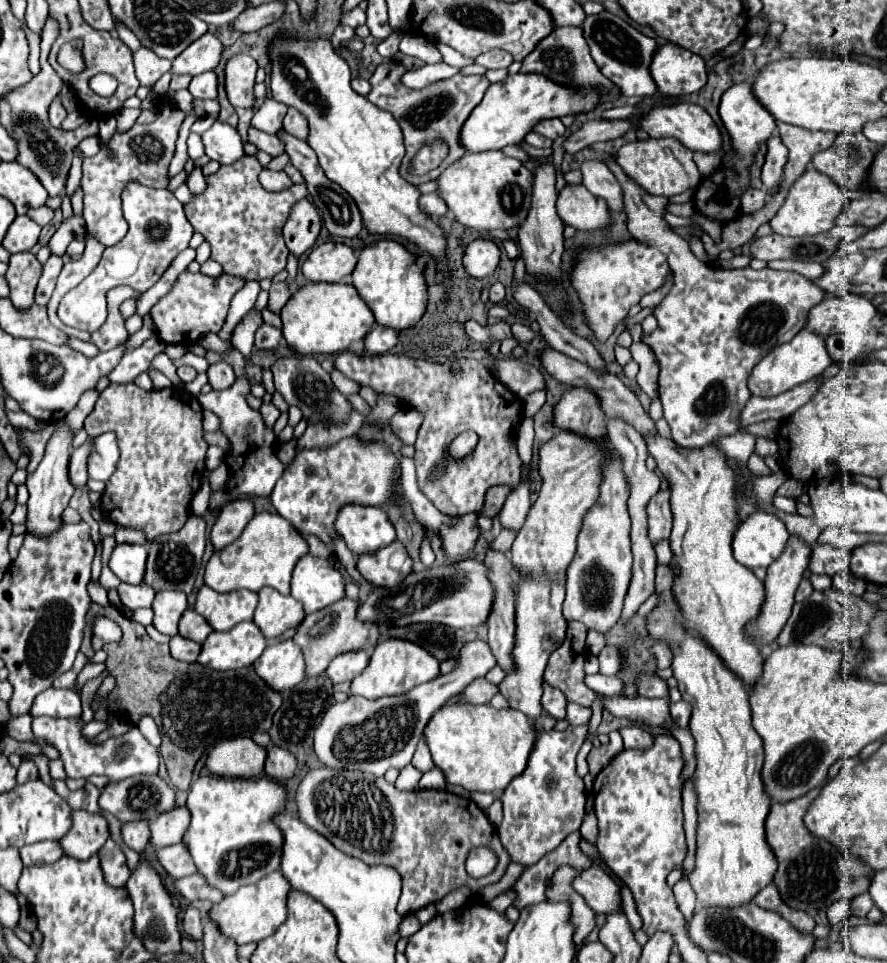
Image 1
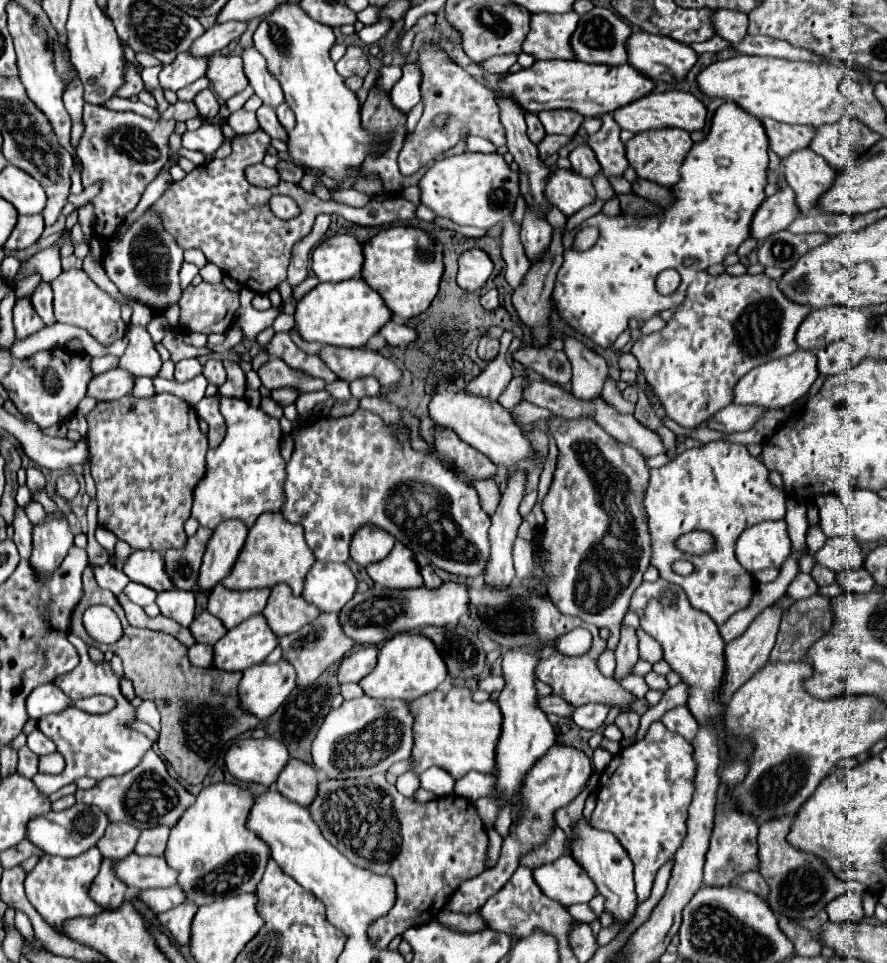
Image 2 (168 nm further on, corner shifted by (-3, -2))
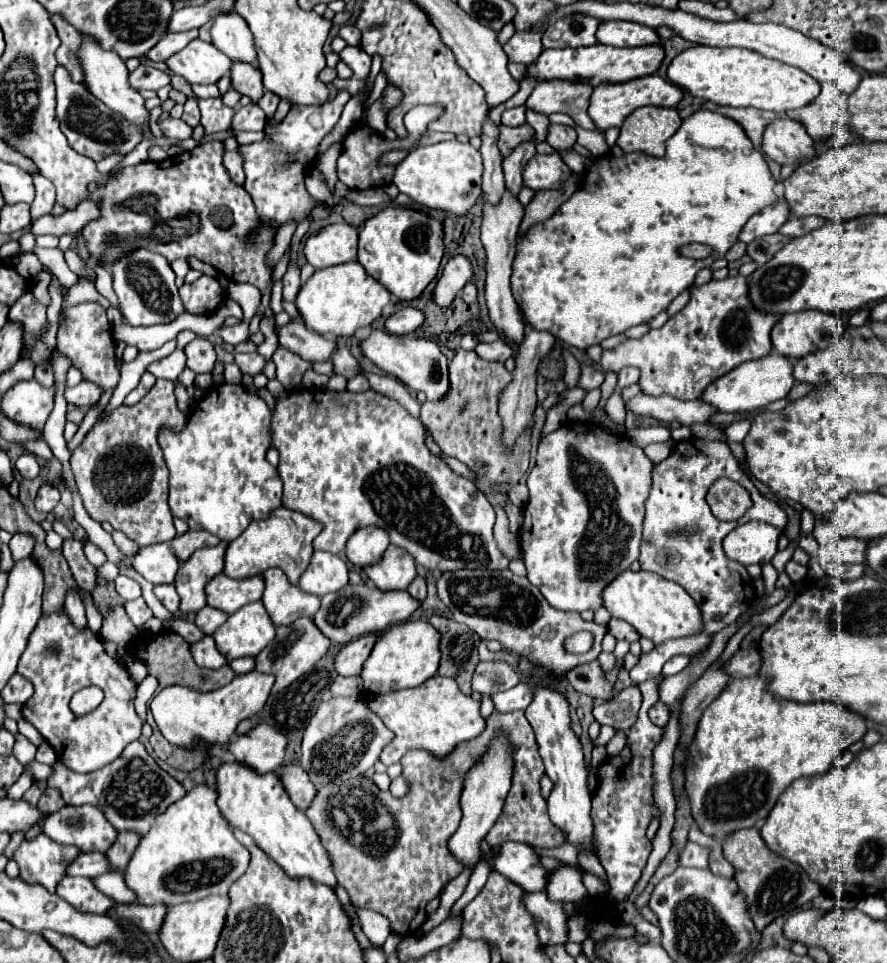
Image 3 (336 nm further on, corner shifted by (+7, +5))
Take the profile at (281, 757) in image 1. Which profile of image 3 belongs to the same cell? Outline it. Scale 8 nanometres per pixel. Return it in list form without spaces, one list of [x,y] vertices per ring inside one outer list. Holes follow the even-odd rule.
[[[285,765],[281,771],[281,779],[283,779],[283,785],[285,785],[293,805],[297,809],[305,811],[317,795],[317,789],[309,781],[309,775],[305,775],[305,771],[299,765]]]

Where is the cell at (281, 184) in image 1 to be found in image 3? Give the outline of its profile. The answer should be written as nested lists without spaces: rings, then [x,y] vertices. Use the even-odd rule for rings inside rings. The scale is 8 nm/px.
[[[225,151],[223,163],[225,163],[225,169],[229,171],[229,177],[233,179],[233,183],[243,185],[245,173],[243,173],[243,159],[241,159],[241,155],[237,151]]]

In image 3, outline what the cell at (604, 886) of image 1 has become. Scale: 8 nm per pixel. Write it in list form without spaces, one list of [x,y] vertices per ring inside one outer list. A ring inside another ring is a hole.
[[[503,843],[495,859],[495,871],[517,883],[523,891],[543,891],[547,871],[539,865],[537,853],[525,843]]]

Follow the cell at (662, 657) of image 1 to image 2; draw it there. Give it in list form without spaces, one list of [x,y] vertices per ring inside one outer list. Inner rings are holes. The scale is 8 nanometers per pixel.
[[[637,628],[637,636],[639,636],[639,658],[647,660],[651,664],[661,662],[663,660],[663,652],[661,652],[659,644],[649,634],[645,634],[641,628]]]

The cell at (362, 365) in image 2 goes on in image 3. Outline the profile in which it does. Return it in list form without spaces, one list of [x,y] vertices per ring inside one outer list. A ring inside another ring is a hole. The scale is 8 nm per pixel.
[[[289,321],[285,327],[273,327],[279,345],[301,355],[305,361],[327,361],[335,351],[335,341],[309,331],[301,321]]]

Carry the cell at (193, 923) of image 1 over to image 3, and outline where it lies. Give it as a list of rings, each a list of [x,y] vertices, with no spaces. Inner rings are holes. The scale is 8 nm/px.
[[[117,903],[107,911],[107,915],[117,921],[131,923],[131,925],[139,927],[143,933],[157,933],[167,915],[167,907],[165,905],[145,907],[145,905],[137,905],[137,903],[129,903],[129,905]]]

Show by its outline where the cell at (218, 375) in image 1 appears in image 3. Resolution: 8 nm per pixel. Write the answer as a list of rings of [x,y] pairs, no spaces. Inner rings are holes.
[[[197,337],[185,347],[187,355],[187,367],[193,373],[211,373],[215,365],[215,349],[209,339]]]

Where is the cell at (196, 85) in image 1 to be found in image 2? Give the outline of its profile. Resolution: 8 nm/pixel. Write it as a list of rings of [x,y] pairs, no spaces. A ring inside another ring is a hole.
[[[207,88],[207,90],[201,90],[201,92],[195,96],[193,104],[195,104],[195,106],[199,108],[199,112],[201,112],[203,116],[207,116],[207,118],[219,114],[219,102],[217,102],[215,94],[213,94],[209,88]]]

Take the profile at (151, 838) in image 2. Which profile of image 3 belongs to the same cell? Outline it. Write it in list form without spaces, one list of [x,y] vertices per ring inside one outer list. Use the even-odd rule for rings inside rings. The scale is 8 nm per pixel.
[[[119,833],[119,837],[115,839],[113,847],[109,847],[109,851],[105,851],[105,857],[109,859],[109,865],[113,871],[123,873],[123,869],[127,867],[137,843],[139,843],[139,835],[137,833]]]

